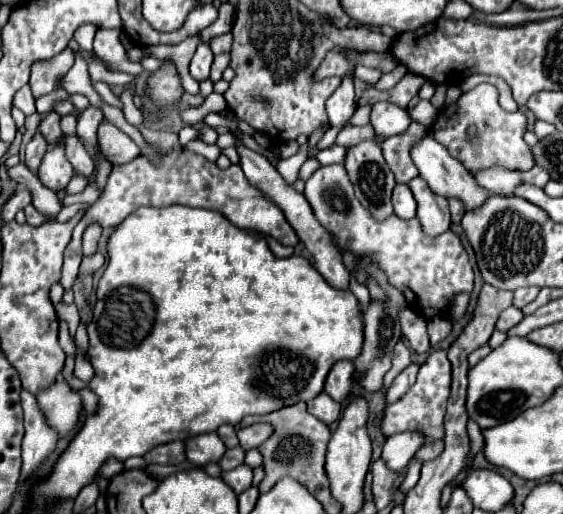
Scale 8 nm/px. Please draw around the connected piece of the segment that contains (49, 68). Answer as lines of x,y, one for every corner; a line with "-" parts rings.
63,50
53,60
35,62
33,68
31,68
31,80
29,80
33,96
39,98
43,94
49,94
49,92
57,90
59,78
69,72
69,68
73,66
73,62
75,62
73,50

